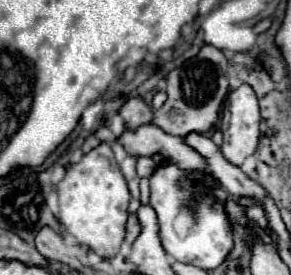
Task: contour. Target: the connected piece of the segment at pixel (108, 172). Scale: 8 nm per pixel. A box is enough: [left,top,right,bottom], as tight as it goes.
[56,143,130,259]

